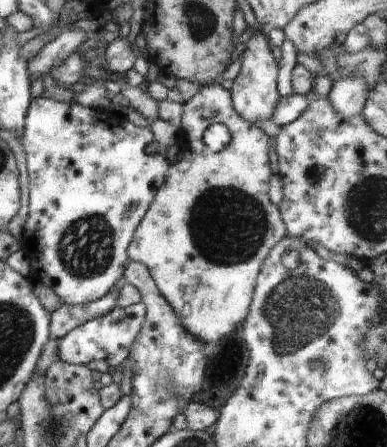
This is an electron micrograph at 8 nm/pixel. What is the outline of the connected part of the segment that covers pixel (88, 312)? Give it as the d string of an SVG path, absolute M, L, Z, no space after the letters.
M111 290L99 300L87 304L71 306L62 302L61 306L51 313L49 338L59 340L76 326L81 326L94 318L101 318L115 308L113 305L117 304L117 298L119 298L119 290Z

